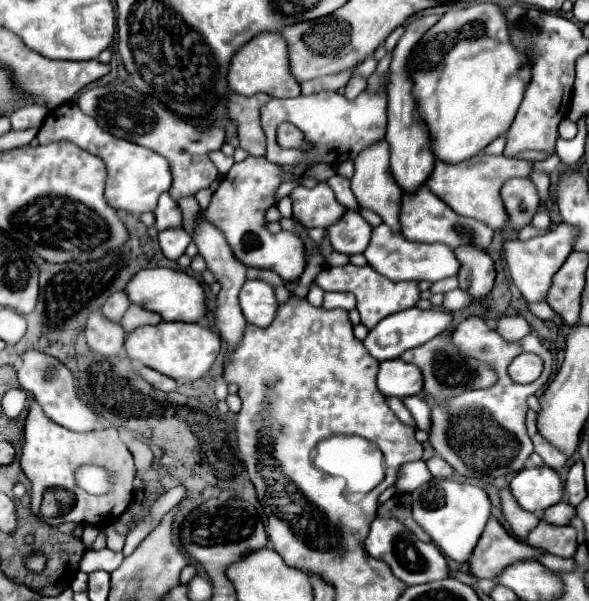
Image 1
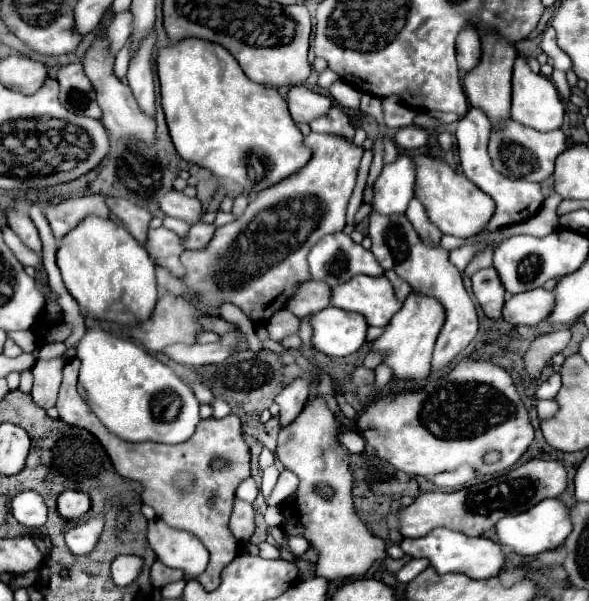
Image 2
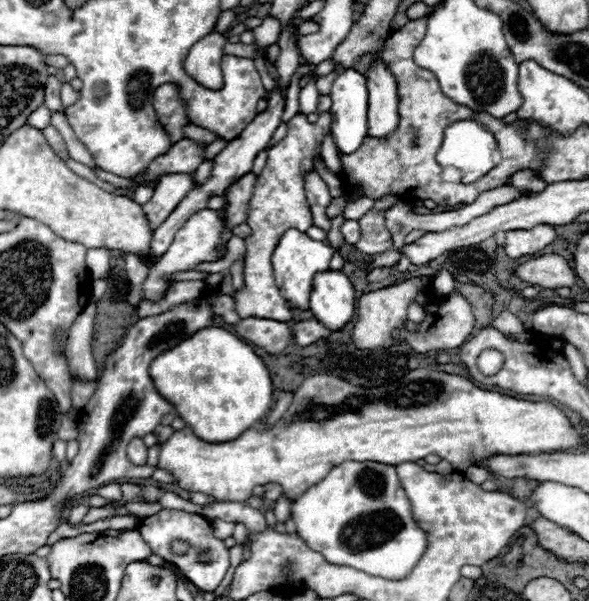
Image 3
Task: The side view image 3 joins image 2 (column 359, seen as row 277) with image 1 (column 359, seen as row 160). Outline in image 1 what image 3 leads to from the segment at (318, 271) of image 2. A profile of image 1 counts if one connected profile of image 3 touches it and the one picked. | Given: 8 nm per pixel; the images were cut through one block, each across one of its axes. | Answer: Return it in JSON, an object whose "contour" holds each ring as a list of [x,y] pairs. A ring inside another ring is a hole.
{"contour":[[[344,264],[344,266],[328,266],[318,274],[318,286],[326,292],[352,292],[358,298],[358,312],[362,318],[362,324],[372,330],[382,318],[412,308],[420,300],[420,288],[418,282],[392,282],[372,270],[372,266],[354,266],[354,264]]]}

